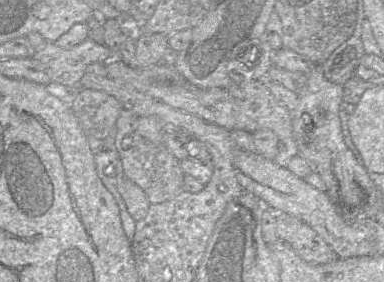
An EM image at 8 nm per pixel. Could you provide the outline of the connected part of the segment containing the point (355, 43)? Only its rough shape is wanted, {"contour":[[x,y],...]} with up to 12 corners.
{"contour":[[359,31],[319,65],[343,85],[365,54]]}

